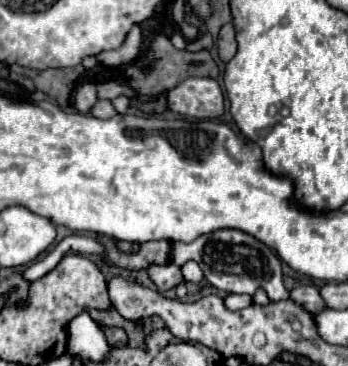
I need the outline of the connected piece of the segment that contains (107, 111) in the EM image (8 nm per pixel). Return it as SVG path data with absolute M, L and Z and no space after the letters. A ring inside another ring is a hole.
M99 101L99 103L93 107L91 115L97 117L97 119L109 119L109 117L115 115L115 107L113 107L111 101Z

